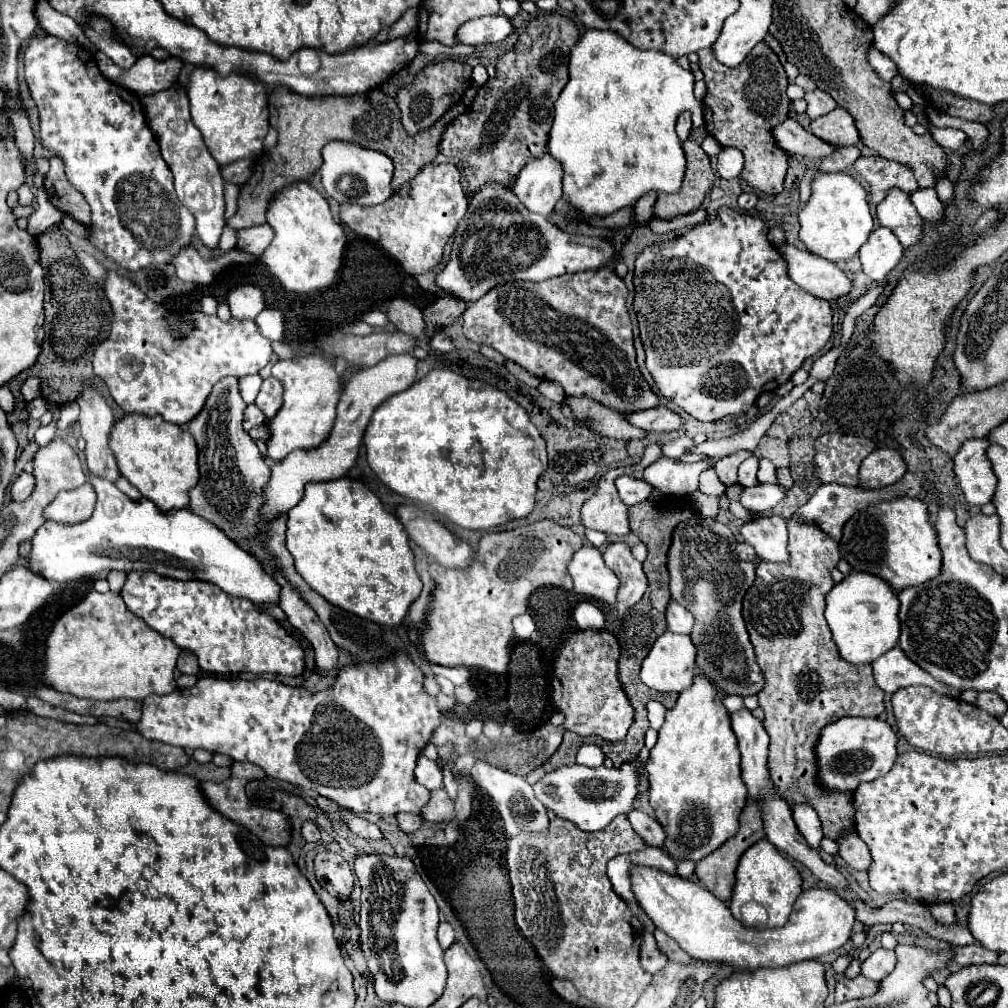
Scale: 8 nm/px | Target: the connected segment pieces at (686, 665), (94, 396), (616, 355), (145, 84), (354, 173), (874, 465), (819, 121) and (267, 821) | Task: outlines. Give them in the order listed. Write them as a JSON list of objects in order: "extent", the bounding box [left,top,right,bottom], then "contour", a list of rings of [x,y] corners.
[{"extent":[640,632,698,692],"contour":[[[664,632],[650,648],[648,656],[642,662],[642,670],[640,670],[640,680],[658,692],[682,692],[686,688],[690,688],[694,676],[698,674],[696,670],[696,648],[692,644],[692,640],[688,636],[680,636],[674,632]]]},{"extent":[76,384,120,482],"contour":[[[86,384],[84,392],[76,398],[80,406],[80,436],[86,440],[86,462],[88,468],[114,482],[120,476],[118,464],[110,452],[108,438],[110,428],[114,424],[114,416],[102,394],[92,386]]]},{"extent":[464,268,658,414],"contour":[[[612,268],[586,270],[548,278],[542,282],[506,282],[492,288],[478,302],[468,304],[464,312],[464,336],[476,344],[488,344],[504,358],[520,364],[540,380],[556,380],[568,396],[588,396],[600,404],[624,414],[658,406],[636,366],[632,344],[632,324],[626,310],[628,290]]]},{"extent":[95,51,182,96],"contour":[[[100,51],[95,53],[95,60],[106,80],[116,82],[126,90],[132,90],[138,96],[148,96],[160,90],[168,90],[176,82],[178,72],[182,68],[178,58],[168,58],[164,62],[158,62],[148,54],[138,58],[138,62],[130,70],[122,70]]]},{"extent":[320,140,394,206],"contour":[[[332,140],[326,144],[326,148],[322,148],[322,160],[324,160],[320,166],[322,186],[326,194],[340,204],[352,202],[360,206],[374,206],[386,202],[394,192],[390,186],[390,180],[394,176],[394,164],[386,154],[380,154],[354,142]]]},{"extent":[860,448,906,488],"contour":[[[878,448],[860,466],[862,488],[884,488],[898,482],[906,474],[906,462],[900,452],[890,448]]]},{"extent":[810,108,860,148],"contour":[[[836,108],[830,114],[814,118],[810,122],[810,130],[814,136],[818,136],[838,148],[854,146],[860,142],[860,134],[856,130],[854,118],[844,108]]]},{"extent":[200,762,292,846],"contour":[[[234,762],[232,764],[232,776],[220,784],[212,784],[212,782],[202,782],[200,788],[204,792],[204,796],[208,798],[208,802],[214,806],[214,810],[218,810],[220,814],[224,814],[226,818],[246,826],[252,834],[256,834],[264,844],[270,844],[270,846],[288,846],[290,844],[290,838],[292,838],[292,824],[288,822],[288,818],[278,812],[278,810],[270,810],[270,808],[260,808],[260,806],[254,806],[248,796],[246,796],[246,784],[250,780],[264,780],[266,778],[266,772],[250,762]]]}]

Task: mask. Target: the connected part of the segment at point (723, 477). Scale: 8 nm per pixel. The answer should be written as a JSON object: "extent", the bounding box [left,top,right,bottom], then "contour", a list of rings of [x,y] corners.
{"extent":[714,452,750,486],"contour":[[[737,452],[730,456],[728,461],[723,461],[723,463],[717,463],[714,466],[718,478],[722,484],[730,486],[730,484],[736,484],[738,476],[738,468],[742,460],[746,460],[750,456],[750,452]]]}

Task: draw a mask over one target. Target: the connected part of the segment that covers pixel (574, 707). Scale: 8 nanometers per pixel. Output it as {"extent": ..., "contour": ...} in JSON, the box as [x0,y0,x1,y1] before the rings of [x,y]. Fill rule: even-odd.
{"extent":[552,630,634,742],"contour":[[[582,630],[582,632],[574,632],[566,638],[566,644],[562,644],[556,650],[554,656],[554,672],[552,672],[552,704],[558,712],[564,714],[564,724],[562,728],[580,736],[600,736],[608,742],[618,742],[624,740],[632,720],[634,720],[634,708],[630,704],[630,700],[626,698],[622,684],[618,680],[618,656],[620,656],[620,644],[616,640],[616,636],[612,636],[606,630]],[[570,642],[570,650],[574,654],[574,660],[570,662],[570,666],[564,668],[564,648]]]}

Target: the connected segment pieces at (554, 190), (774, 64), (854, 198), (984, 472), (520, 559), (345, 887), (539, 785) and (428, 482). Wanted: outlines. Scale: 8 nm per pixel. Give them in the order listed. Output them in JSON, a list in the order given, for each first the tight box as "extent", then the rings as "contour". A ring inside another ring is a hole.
[{"extent":[514,154,562,216],"contour":[[[548,154],[532,158],[528,166],[520,170],[514,192],[530,212],[548,216],[562,198],[562,166]]]},{"extent":[698,42,790,194],"contour":[[[766,42],[754,46],[754,50],[746,56],[746,62],[736,68],[722,66],[714,58],[712,48],[698,50],[698,56],[700,70],[704,72],[708,86],[704,98],[704,128],[718,140],[720,146],[732,146],[744,154],[744,170],[740,174],[742,180],[766,194],[782,192],[788,154],[778,148],[772,130],[788,118],[790,98],[786,96],[788,76],[778,56]]]},{"extent":[800,172,874,262],"contour":[[[816,172],[812,180],[812,196],[800,210],[800,226],[800,240],[816,256],[830,262],[852,258],[868,240],[874,226],[866,188],[846,172]]]},{"extent":[954,438,996,506],"contour":[[[972,438],[966,440],[954,456],[954,472],[960,480],[960,488],[966,500],[974,506],[990,502],[996,488],[996,476],[990,460],[986,458],[988,446],[986,438]]]},{"extent":[422,520,582,674],"contour":[[[540,520],[506,532],[486,532],[476,548],[474,564],[468,570],[448,570],[440,564],[430,564],[430,576],[436,582],[436,588],[432,592],[434,600],[426,616],[426,628],[422,630],[426,660],[440,666],[484,668],[494,674],[506,672],[510,662],[510,646],[514,640],[512,618],[528,610],[528,598],[538,586],[562,586],[572,590],[568,564],[580,546],[582,538],[570,528],[564,528],[554,520]]]},{"extent":[314,850,356,900],"contour":[[[324,850],[316,856],[314,860],[314,868],[316,868],[316,878],[318,882],[338,900],[348,900],[352,896],[354,890],[354,882],[356,882],[356,874],[354,870],[348,866],[348,862],[330,850]]]},{"extent":[532,748,648,832],"contour":[[[642,748],[640,754],[636,756],[636,760],[632,762],[624,762],[622,766],[598,766],[598,768],[588,768],[588,766],[562,766],[550,774],[546,774],[546,778],[538,780],[532,788],[536,798],[548,808],[552,810],[556,816],[574,822],[580,830],[584,832],[598,832],[602,828],[606,828],[614,816],[618,814],[626,814],[632,810],[632,804],[638,796],[638,784],[640,784],[640,766],[644,766],[648,762],[648,748]]]},{"extent":[364,368,548,530],"contour":[[[434,368],[408,390],[382,402],[364,432],[368,464],[394,492],[428,504],[454,524],[468,530],[488,530],[528,516],[536,502],[536,482],[548,468],[546,442],[530,422],[528,412],[506,392],[474,382],[448,368]]]}]

